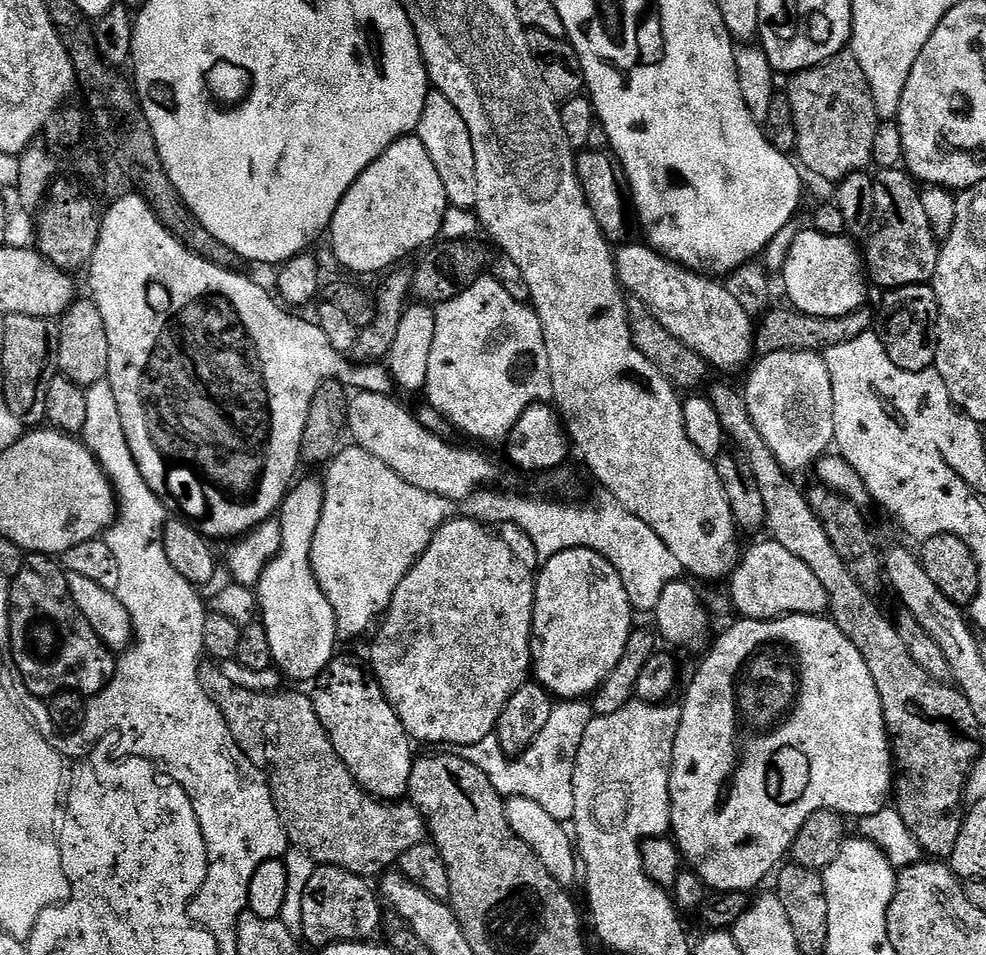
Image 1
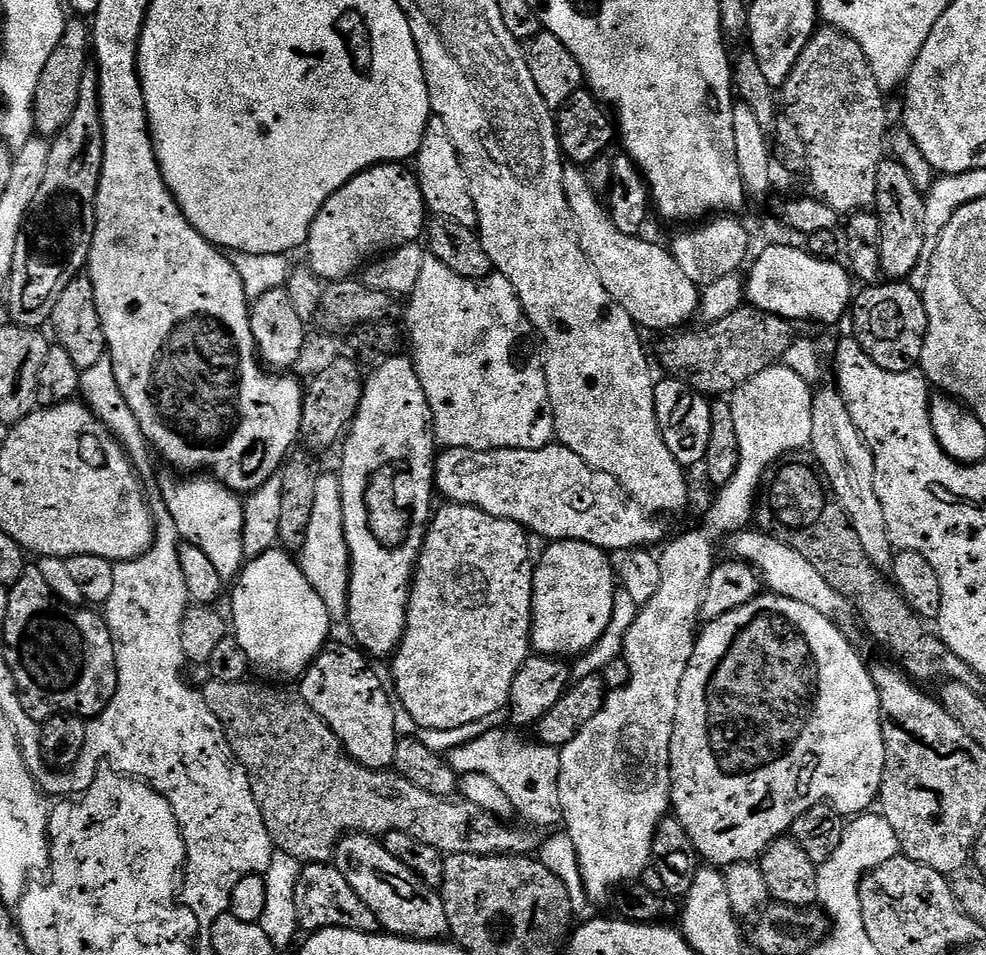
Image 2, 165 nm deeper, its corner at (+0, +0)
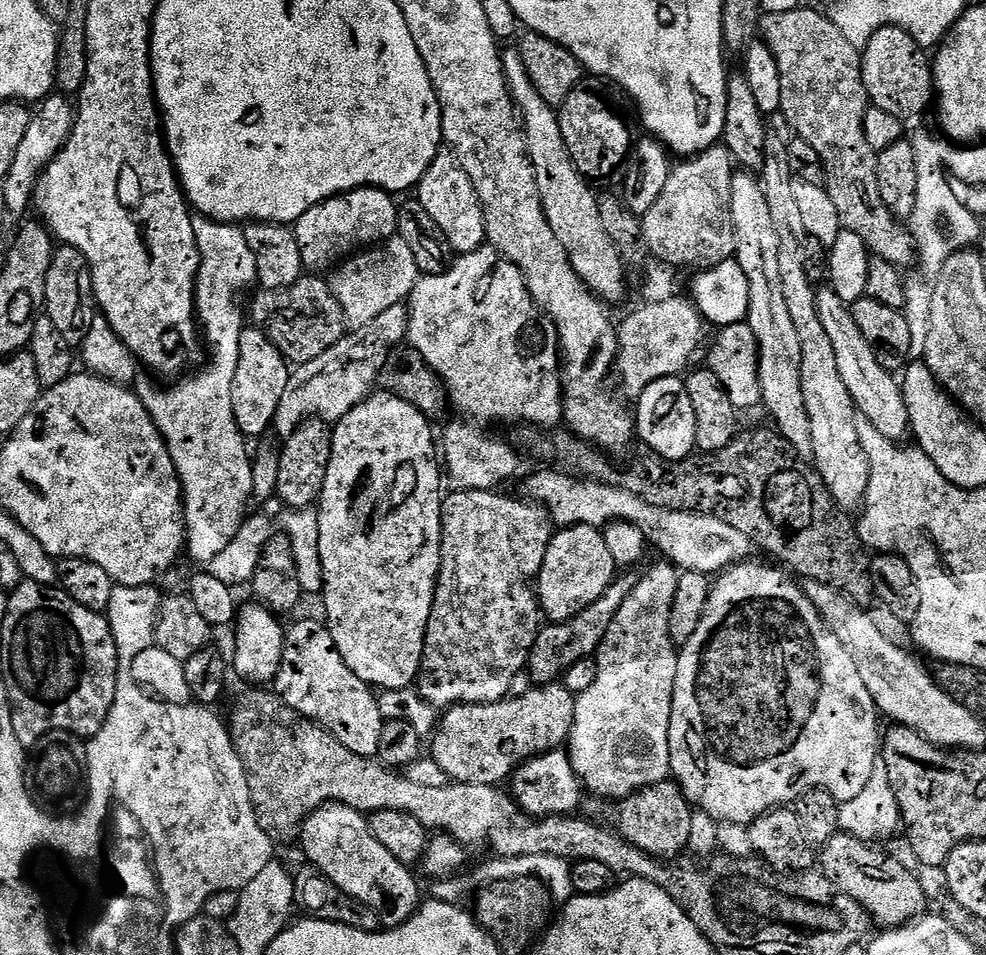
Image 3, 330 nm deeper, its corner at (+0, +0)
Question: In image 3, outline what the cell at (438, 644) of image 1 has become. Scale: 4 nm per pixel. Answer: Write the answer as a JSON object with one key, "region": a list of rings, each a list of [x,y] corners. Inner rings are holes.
{"region":[[[489,490],[486,492],[449,491],[440,505],[442,518],[442,538],[440,539],[440,573],[436,579],[436,593],[430,610],[430,622],[426,626],[424,653],[420,663],[418,691],[421,698],[437,710],[447,710],[454,704],[493,704],[507,696],[510,682],[514,676],[523,673],[528,667],[528,655],[534,646],[534,638],[542,627],[542,613],[538,597],[534,591],[534,581],[542,570],[542,562],[546,558],[546,550],[554,535],[554,525],[548,511],[541,504],[527,498],[515,500],[512,496],[503,496],[503,491]]]}

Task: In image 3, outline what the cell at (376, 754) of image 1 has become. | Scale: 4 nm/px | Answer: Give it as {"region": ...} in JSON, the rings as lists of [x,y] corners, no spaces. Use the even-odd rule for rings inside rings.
{"region":[[[296,620],[291,625],[287,625],[284,633],[284,649],[282,650],[282,666],[278,666],[278,674],[274,681],[274,691],[277,696],[290,706],[298,714],[302,714],[307,720],[313,720],[316,724],[321,724],[346,750],[354,750],[354,754],[367,756],[369,758],[378,757],[378,742],[382,738],[382,726],[384,718],[379,710],[377,693],[371,684],[362,682],[350,666],[338,654],[334,646],[334,638],[330,634],[327,623],[320,620]]]}

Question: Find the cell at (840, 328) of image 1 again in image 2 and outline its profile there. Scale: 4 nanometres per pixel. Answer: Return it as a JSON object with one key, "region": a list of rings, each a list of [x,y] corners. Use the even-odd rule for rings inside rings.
{"region":[[[751,306],[740,307],[736,313],[727,314],[726,318],[702,328],[701,332],[681,331],[679,334],[665,335],[668,337],[660,344],[660,364],[668,371],[665,373],[669,377],[686,382],[705,398],[727,397],[750,378],[754,378],[754,374],[777,367],[794,341],[793,325],[789,321]]]}

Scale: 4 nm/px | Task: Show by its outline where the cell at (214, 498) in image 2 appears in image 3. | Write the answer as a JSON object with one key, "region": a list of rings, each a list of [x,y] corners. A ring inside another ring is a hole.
{"region":[[[199,214],[193,215],[192,225],[194,226],[194,242],[198,242],[200,255],[200,273],[196,275],[196,315],[199,327],[202,329],[202,340],[206,345],[206,352],[208,348],[208,365],[193,376],[185,375],[180,378],[185,378],[185,380],[178,381],[173,388],[168,388],[165,392],[151,380],[153,379],[151,375],[137,375],[134,391],[151,414],[154,426],[162,434],[180,479],[180,491],[184,494],[186,556],[197,560],[200,566],[206,566],[215,555],[220,554],[230,544],[234,534],[238,534],[238,530],[244,525],[246,519],[244,511],[248,508],[248,500],[253,499],[253,457],[250,455],[250,450],[248,454],[248,448],[244,445],[246,437],[240,432],[235,422],[234,406],[231,405],[231,387],[238,365],[239,336],[246,327],[246,312],[245,309],[244,312],[240,309],[239,296],[248,287],[256,284],[256,263],[253,251],[246,243],[243,227],[223,224],[217,220],[211,220],[209,216]]]}

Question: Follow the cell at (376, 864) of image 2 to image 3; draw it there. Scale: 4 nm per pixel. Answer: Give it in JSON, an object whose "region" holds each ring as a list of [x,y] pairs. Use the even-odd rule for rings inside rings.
{"region":[[[324,804],[306,818],[300,830],[298,844],[308,855],[307,863],[320,868],[338,890],[346,890],[350,898],[366,902],[374,914],[378,914],[385,929],[406,923],[422,903],[420,884],[412,877],[413,869],[398,862],[370,834],[365,813],[355,812],[345,804]]]}

